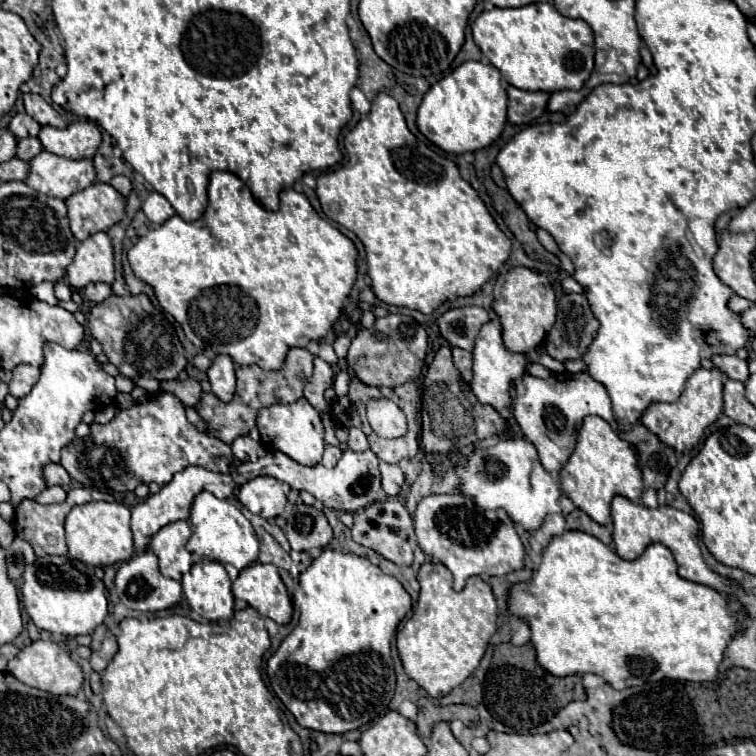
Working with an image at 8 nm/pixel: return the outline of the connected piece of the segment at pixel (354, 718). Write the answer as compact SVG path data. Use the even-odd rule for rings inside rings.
M323 549L317 559L301 573L299 587L292 594L293 606L301 615L297 627L283 639L279 649L267 661L267 677L283 701L295 715L297 723L323 733L347 733L381 717L393 697L395 671L391 659L391 637L399 621L412 610L413 602L403 585L383 573L365 557Z

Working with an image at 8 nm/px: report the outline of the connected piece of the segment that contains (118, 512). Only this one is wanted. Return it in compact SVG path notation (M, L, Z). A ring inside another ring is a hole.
M91 501L73 507L65 519L69 557L95 567L107 567L131 559L135 555L135 549L133 549L133 533L129 527L129 517L131 513L123 503Z

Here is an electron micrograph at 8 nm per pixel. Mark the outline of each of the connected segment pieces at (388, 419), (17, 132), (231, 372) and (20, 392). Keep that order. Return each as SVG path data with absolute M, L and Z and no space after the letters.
M369 399L367 419L379 437L401 437L407 431L405 413L391 399Z
M17 113L9 123L9 131L19 139L31 137L31 135L35 137L39 133L39 129L41 129L41 125L33 117L29 117L27 113Z
M217 355L207 369L207 379L211 383L211 391L221 401L231 401L235 395L235 369L233 359L229 355Z
M19 365L19 367L13 369L13 379L9 383L9 393L13 397L21 399L33 389L33 383L37 383L37 379L39 379L39 367Z

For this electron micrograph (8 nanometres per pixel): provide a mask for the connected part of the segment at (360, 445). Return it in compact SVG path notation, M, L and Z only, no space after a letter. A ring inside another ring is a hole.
M357 427L349 429L349 441L347 441L347 445L349 445L351 451L367 451L369 449L369 441L367 441L365 433L361 429L357 429Z

